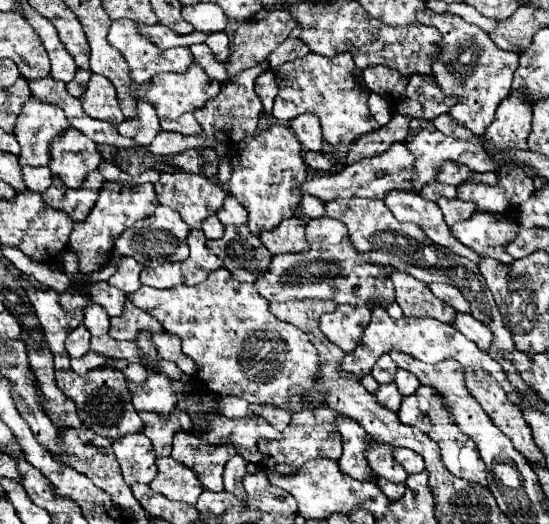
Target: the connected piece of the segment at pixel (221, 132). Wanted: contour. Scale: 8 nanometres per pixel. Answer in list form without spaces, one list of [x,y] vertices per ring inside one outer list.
[[[257,65],[251,69],[241,71],[237,77],[227,79],[225,83],[221,83],[221,91],[217,97],[209,99],[205,103],[203,109],[195,111],[197,123],[201,125],[201,133],[197,135],[181,135],[181,133],[167,133],[161,131],[153,143],[147,147],[149,151],[157,153],[157,155],[169,155],[169,153],[183,153],[185,149],[205,149],[205,157],[209,157],[209,161],[213,161],[213,165],[209,165],[209,181],[217,183],[219,181],[219,155],[215,151],[217,143],[223,145],[237,145],[237,141],[245,141],[245,137],[253,137],[257,131],[257,121],[259,115],[263,111],[263,105],[259,101],[259,97],[255,95],[253,87],[255,87],[255,79],[267,69],[267,65]]]

